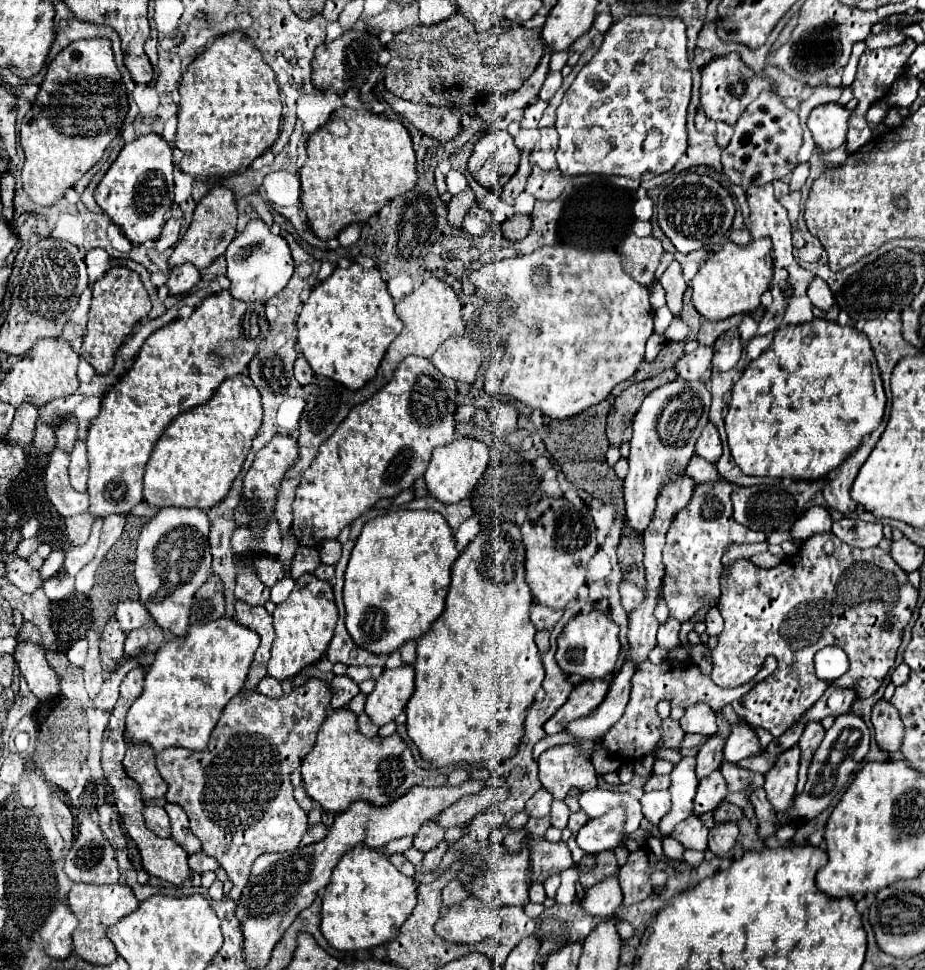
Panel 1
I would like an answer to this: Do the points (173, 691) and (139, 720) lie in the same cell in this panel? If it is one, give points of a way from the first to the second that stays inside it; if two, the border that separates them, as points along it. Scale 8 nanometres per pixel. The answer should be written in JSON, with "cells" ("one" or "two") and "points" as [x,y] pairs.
{"cells":"one","points":[[150,698]]}

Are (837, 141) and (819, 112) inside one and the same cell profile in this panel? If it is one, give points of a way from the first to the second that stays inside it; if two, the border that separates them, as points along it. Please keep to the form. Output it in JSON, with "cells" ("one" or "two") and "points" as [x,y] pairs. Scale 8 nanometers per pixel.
{"cells":"one","points":[[830,127]]}

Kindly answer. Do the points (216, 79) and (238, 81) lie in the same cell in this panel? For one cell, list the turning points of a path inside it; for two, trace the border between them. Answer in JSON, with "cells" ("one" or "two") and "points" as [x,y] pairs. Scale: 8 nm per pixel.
{"cells":"one","points":[[227,76]]}

